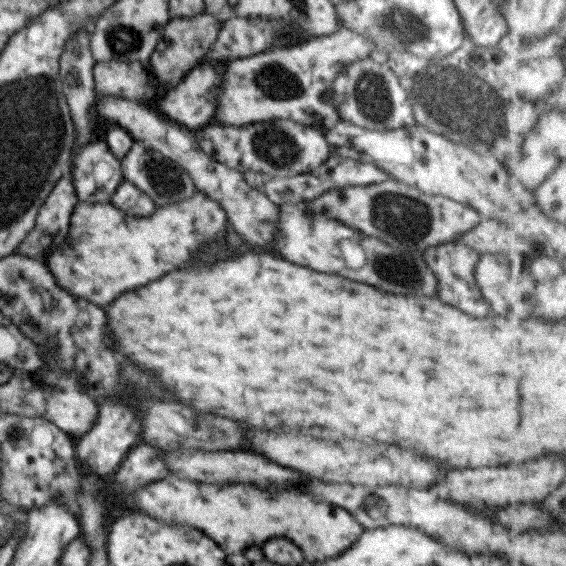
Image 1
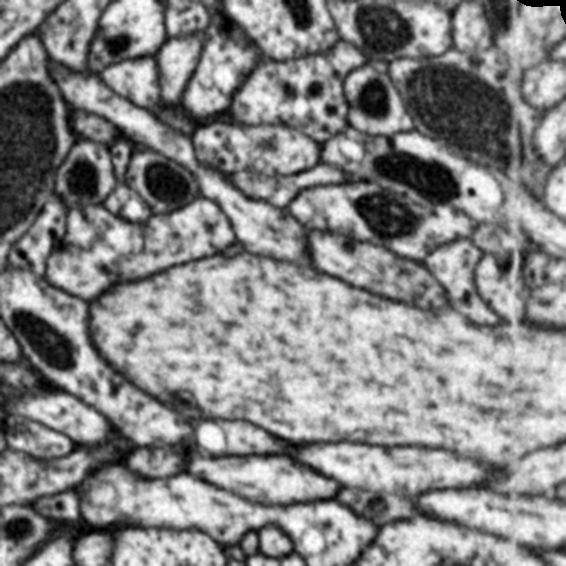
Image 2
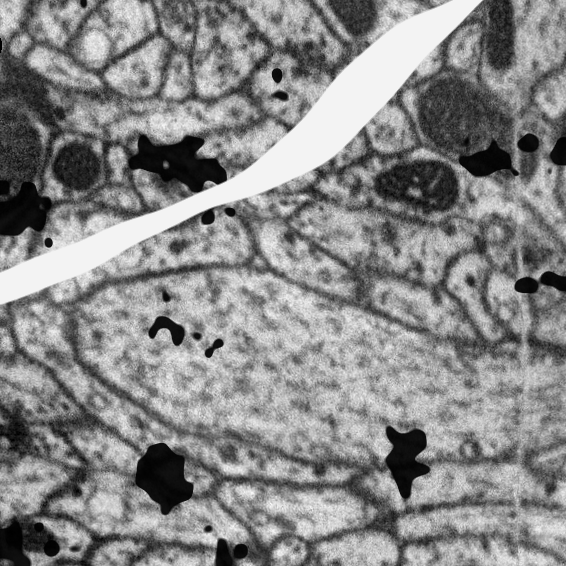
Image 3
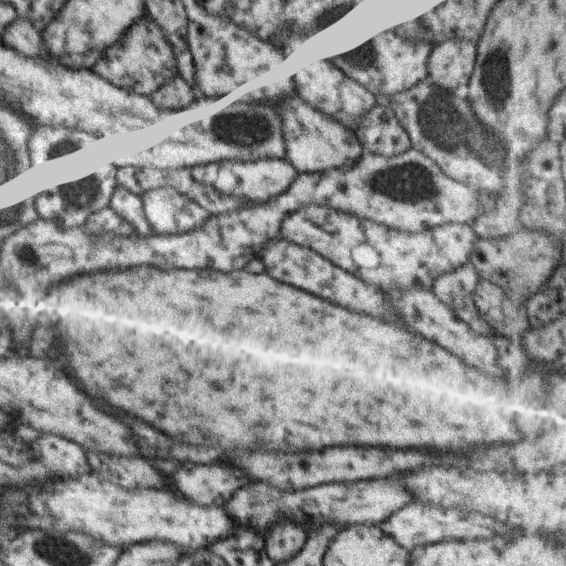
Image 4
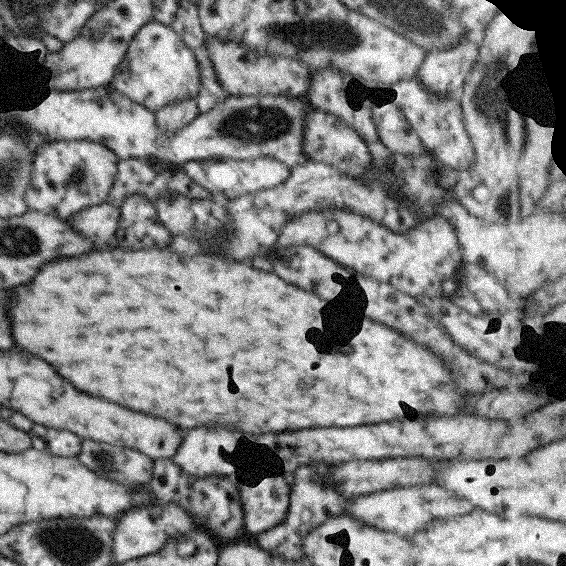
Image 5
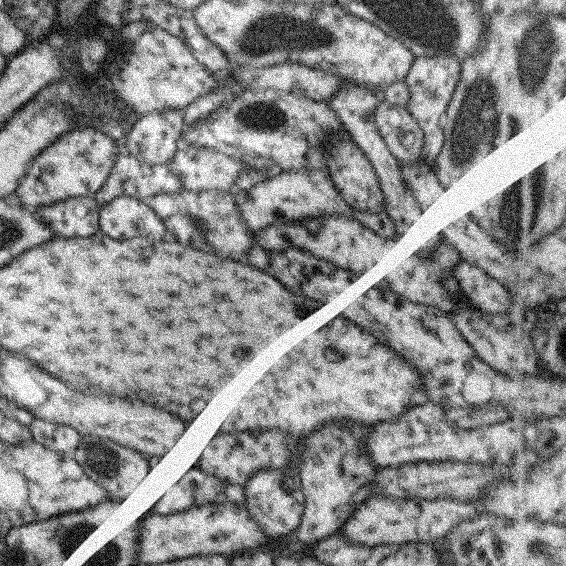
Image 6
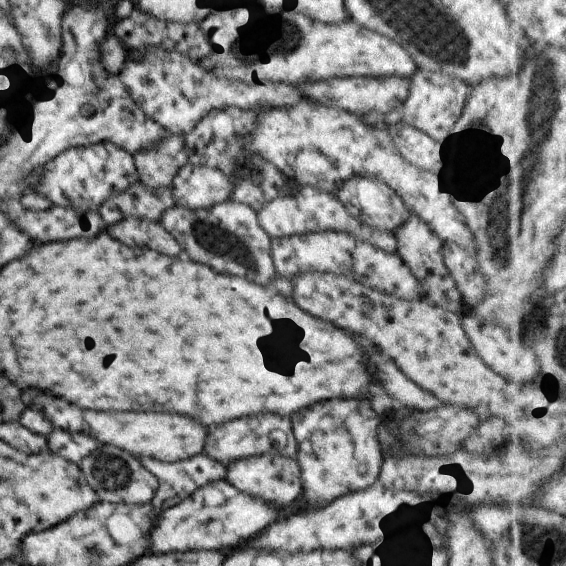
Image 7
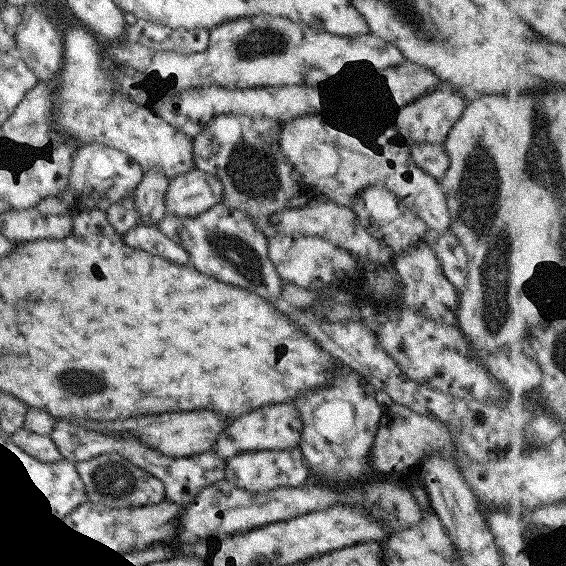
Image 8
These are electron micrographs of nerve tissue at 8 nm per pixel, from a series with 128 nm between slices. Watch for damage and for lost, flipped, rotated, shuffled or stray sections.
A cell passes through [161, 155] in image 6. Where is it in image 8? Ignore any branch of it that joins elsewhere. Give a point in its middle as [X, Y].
[149, 198]

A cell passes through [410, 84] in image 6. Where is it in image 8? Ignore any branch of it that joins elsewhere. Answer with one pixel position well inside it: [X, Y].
[429, 120]

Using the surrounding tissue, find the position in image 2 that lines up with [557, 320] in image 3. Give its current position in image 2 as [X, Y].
[549, 307]

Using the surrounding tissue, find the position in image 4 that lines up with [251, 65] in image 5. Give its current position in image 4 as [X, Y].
[242, 61]

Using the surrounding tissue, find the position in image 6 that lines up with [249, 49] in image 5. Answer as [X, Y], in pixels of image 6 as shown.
[247, 47]

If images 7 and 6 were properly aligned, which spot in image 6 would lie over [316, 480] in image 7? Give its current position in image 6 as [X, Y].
[324, 489]

